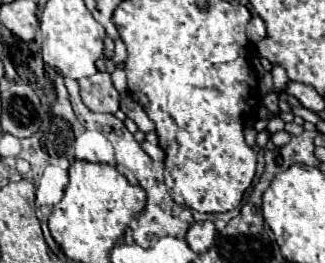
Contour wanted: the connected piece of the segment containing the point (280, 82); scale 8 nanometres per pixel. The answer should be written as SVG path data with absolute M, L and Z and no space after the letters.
M272 64L271 74L273 77L273 92L279 93L290 80L287 77L285 69L277 64Z

